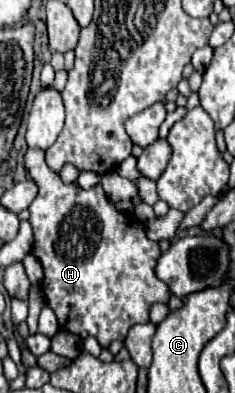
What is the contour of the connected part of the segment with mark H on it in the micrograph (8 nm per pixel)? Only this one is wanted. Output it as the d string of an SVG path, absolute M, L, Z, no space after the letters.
M28 150L24 156L24 168L28 176L38 184L38 196L30 204L30 224L34 228L32 254L40 260L44 268L42 292L46 304L54 310L62 330L68 330L82 340L94 336L102 348L108 348L112 340L124 340L130 326L138 322L148 322L148 310L152 304L166 304L170 298L168 286L156 278L154 266L160 256L158 242L146 238L144 224L128 214L122 214L108 202L100 184L90 190L82 190L76 184L66 186L56 172L52 172L44 162L42 150Z

